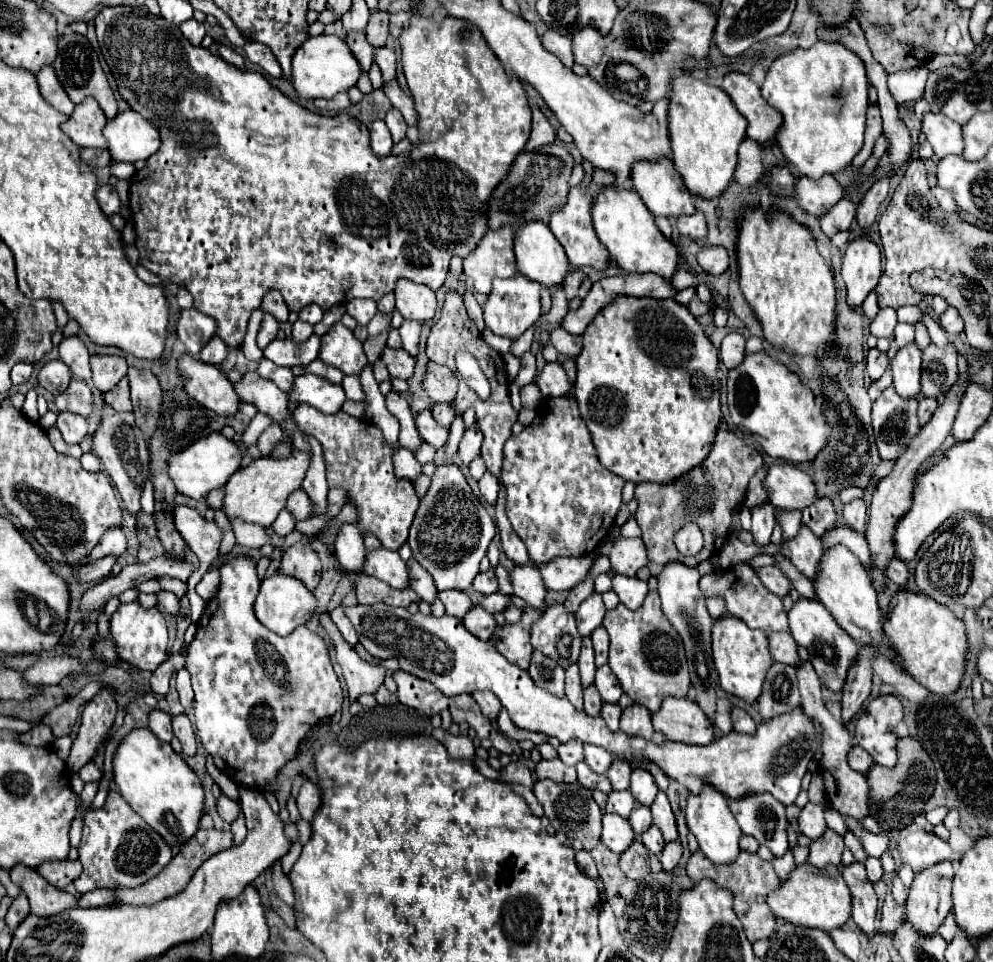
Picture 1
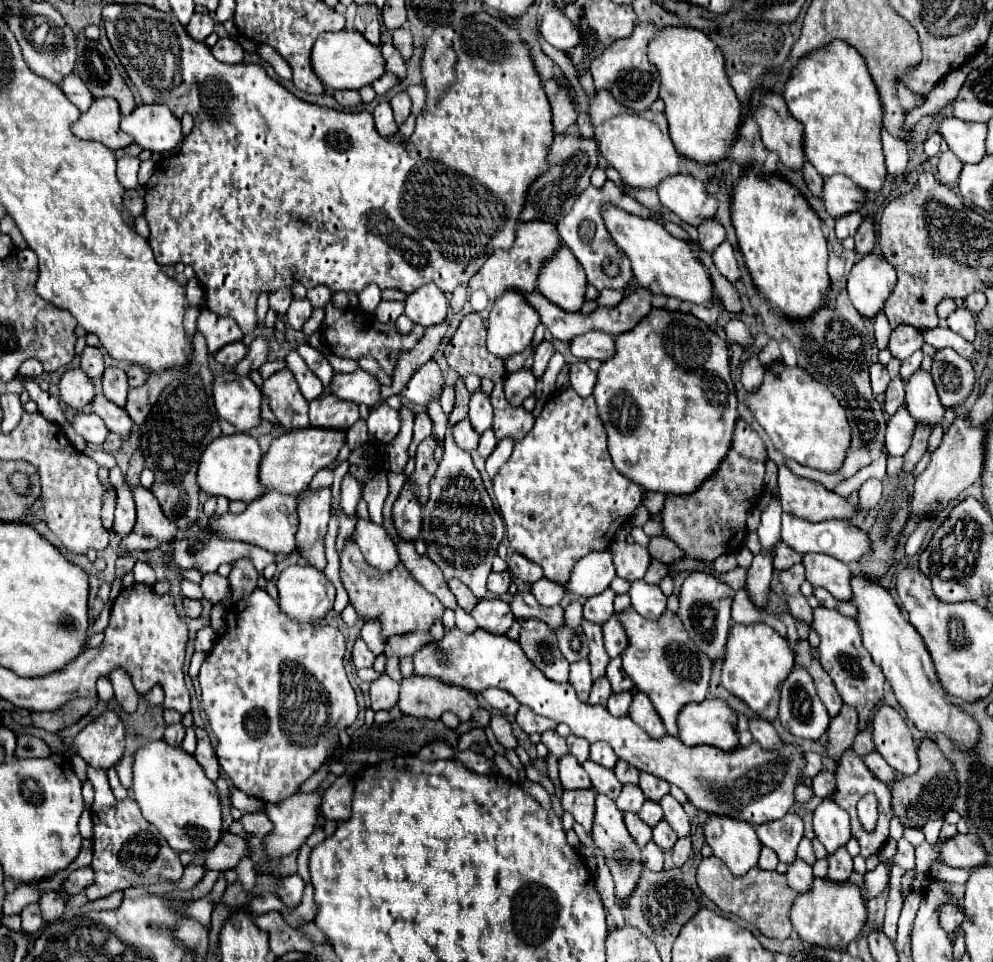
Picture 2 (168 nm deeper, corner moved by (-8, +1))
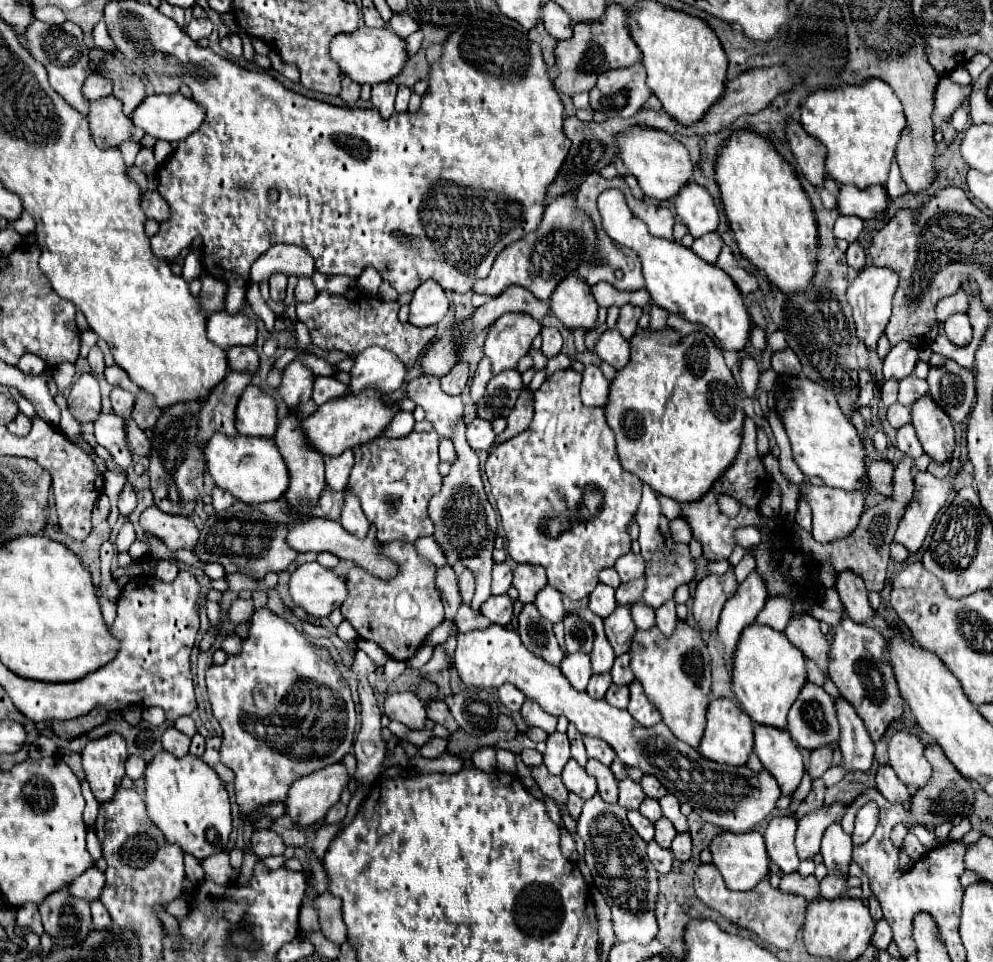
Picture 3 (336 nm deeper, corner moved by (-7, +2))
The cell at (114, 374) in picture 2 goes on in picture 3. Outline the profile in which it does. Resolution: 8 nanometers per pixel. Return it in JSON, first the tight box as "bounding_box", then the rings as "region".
{"bounding_box":[110,388,136,418],"region":[[[112,388],[112,394],[110,394],[110,400],[112,400],[112,408],[118,416],[122,418],[130,418],[132,414],[132,408],[134,408],[134,402],[136,402],[136,396],[122,390],[122,388]]]}

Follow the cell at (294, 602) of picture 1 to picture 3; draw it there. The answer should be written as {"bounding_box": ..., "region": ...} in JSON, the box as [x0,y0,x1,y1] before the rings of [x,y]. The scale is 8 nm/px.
{"bounding_box":[290,562,348,618],"region":[[[308,562],[292,572],[290,594],[310,616],[326,618],[332,610],[342,606],[348,590],[346,580],[334,570],[328,570],[318,562]]]}

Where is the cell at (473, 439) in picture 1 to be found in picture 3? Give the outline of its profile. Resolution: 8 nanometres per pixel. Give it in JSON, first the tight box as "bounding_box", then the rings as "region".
{"bounding_box":[470,358,492,404],"region":[[[482,358],[472,380],[470,380],[470,396],[474,400],[474,404],[478,404],[478,400],[482,400],[482,396],[486,396],[486,384],[492,376],[492,366],[488,358]]]}

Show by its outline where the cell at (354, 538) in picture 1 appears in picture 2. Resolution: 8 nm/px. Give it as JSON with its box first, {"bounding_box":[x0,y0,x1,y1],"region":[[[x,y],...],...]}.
{"bounding_box":[341,475,361,521],"region":[[[345,475],[341,483],[341,511],[353,521],[357,521],[359,499],[361,499],[361,485],[351,475]]]}

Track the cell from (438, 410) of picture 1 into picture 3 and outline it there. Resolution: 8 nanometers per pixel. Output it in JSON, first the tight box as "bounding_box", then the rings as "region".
{"bounding_box":[442,362,470,396],"region":[[[460,362],[456,364],[442,380],[442,390],[450,396],[458,396],[462,394],[462,390],[468,386],[468,378],[470,378],[470,364],[468,362]]]}

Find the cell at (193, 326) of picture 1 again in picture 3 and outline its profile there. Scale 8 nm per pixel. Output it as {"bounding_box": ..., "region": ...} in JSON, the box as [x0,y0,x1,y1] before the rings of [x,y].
{"bounding_box":[208,310,256,350],"region":[[[222,310],[208,318],[208,338],[226,350],[232,346],[252,346],[256,342],[256,322],[242,312],[228,314]]]}

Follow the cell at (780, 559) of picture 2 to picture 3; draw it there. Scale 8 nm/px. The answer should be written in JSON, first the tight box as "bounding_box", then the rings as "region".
{"bounding_box":[796,456,914,592],"region":[[[902,456],[900,464],[896,466],[896,472],[894,472],[894,496],[886,498],[884,502],[880,502],[872,508],[866,508],[862,512],[862,518],[860,518],[856,530],[850,536],[846,536],[842,540],[834,540],[830,544],[818,544],[810,532],[800,530],[796,536],[798,548],[812,558],[820,558],[822,562],[830,560],[830,564],[836,572],[844,572],[844,570],[854,572],[856,576],[860,576],[864,580],[868,592],[880,592],[886,584],[886,568],[888,568],[888,560],[890,560],[890,544],[894,540],[894,532],[898,528],[900,518],[904,516],[906,504],[912,500],[912,494],[914,494],[914,482],[910,478],[912,464],[914,464],[914,460],[910,460],[908,456]]]}

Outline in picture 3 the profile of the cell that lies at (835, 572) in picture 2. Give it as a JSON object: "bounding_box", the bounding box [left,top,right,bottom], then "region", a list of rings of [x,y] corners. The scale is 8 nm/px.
{"bounding_box":[836,572,874,624],"region":[[[854,572],[838,574],[836,590],[840,594],[842,604],[846,606],[846,616],[850,620],[854,620],[856,624],[864,624],[866,620],[870,620],[874,616],[874,610],[870,608],[868,592],[866,592],[862,580],[858,580],[858,576],[854,576]]]}

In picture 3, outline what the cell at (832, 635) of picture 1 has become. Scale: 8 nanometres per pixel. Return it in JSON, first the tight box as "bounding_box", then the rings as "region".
{"bounding_box":[830,618,906,742],"region":[[[844,618],[840,626],[832,630],[834,640],[830,644],[830,680],[838,686],[840,694],[854,706],[856,714],[864,720],[870,736],[878,742],[890,724],[902,720],[906,702],[900,696],[894,672],[890,662],[884,658],[886,638],[864,624],[854,624],[850,618]]]}

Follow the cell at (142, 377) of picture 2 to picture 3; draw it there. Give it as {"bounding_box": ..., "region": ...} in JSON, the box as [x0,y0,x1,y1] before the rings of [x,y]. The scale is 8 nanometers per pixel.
{"bounding_box":[104,364,140,394],"region":[[[116,364],[110,366],[110,368],[106,368],[104,376],[106,376],[108,384],[112,384],[112,386],[120,386],[120,388],[132,392],[132,394],[138,394],[138,392],[140,392],[140,388],[138,388],[138,386],[126,376],[126,372],[122,372],[122,368],[118,368]]]}

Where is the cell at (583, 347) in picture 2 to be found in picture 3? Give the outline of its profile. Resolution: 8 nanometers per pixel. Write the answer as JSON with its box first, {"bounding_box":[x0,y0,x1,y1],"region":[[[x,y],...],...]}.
{"bounding_box":[596,328,630,370],"region":[[[618,328],[606,330],[596,344],[596,354],[616,370],[622,370],[630,360],[630,342],[622,338]]]}

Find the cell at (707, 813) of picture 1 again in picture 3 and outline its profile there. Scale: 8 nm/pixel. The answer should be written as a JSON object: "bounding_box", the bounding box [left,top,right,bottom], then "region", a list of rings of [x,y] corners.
{"bounding_box":[710,832,770,892],"region":[[[722,832],[718,838],[712,840],[710,852],[714,856],[714,866],[720,870],[726,888],[734,892],[746,892],[752,890],[760,880],[768,876],[770,870],[770,858],[766,854],[766,844],[762,844],[760,832],[746,832],[746,834],[734,834],[734,832]]]}

